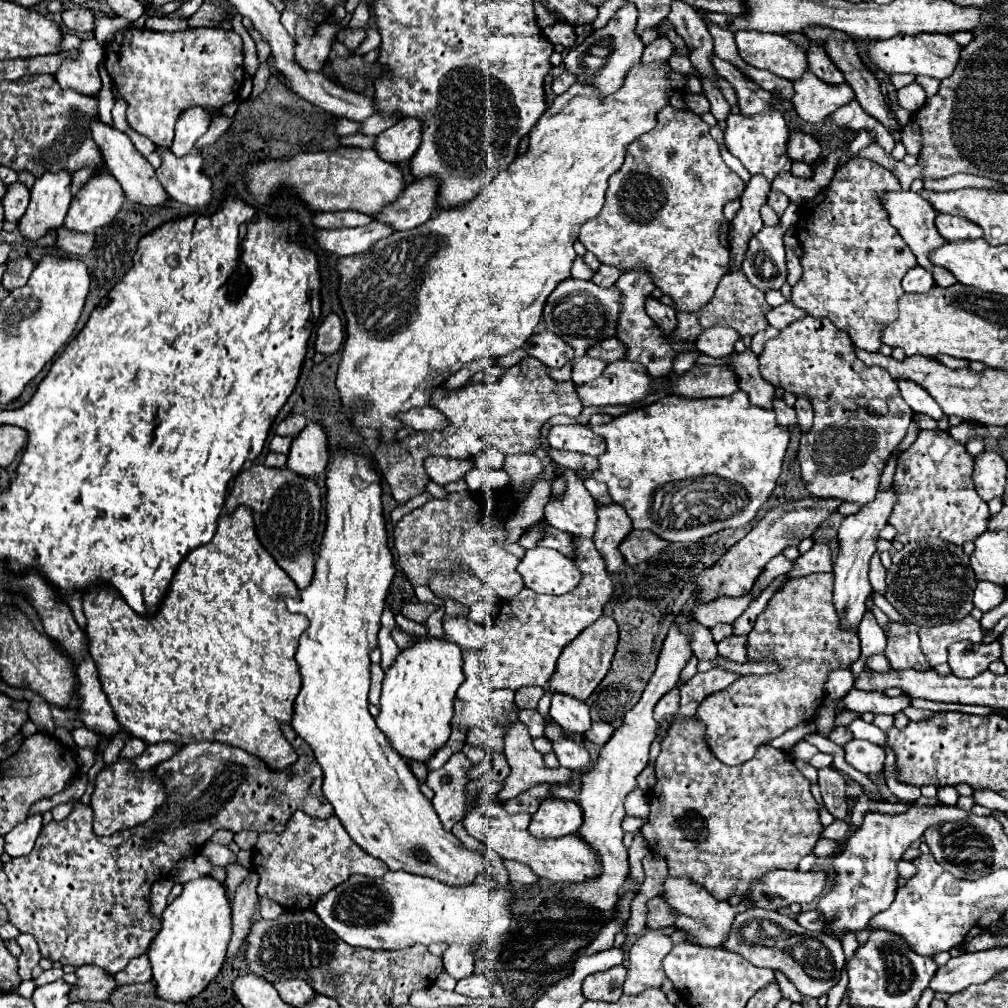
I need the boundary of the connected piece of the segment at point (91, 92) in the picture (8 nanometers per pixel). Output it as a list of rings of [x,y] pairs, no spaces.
[[[86,39],[80,47],[80,59],[64,63],[56,73],[56,81],[62,89],[72,89],[80,95],[98,99],[102,91],[102,81],[98,73],[98,63],[104,55],[104,49],[96,39]]]

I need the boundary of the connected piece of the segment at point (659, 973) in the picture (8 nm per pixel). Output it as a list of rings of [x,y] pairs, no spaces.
[[[648,931],[628,951],[628,979],[624,981],[626,995],[640,995],[646,989],[660,989],[668,979],[662,969],[662,959],[672,949],[668,935]]]

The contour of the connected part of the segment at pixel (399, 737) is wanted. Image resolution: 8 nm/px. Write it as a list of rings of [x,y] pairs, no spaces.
[[[438,637],[416,639],[386,669],[376,725],[402,757],[426,763],[450,737],[452,699],[462,683],[462,649],[456,643]]]

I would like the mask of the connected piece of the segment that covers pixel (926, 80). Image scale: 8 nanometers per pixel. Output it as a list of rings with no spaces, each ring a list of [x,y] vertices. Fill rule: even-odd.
[[[916,76],[915,81],[922,85],[927,99],[937,93],[940,85],[940,81],[938,81],[937,79],[926,76]]]

